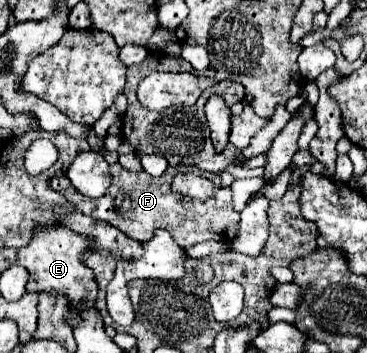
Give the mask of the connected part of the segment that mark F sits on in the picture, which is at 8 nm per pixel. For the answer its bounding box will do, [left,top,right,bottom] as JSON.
[50,162,240,248]

